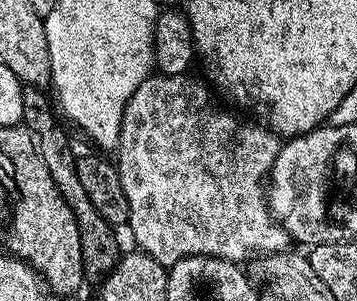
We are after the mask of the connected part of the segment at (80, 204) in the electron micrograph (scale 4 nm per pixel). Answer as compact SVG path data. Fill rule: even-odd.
M41 87L25 88L23 91L23 122L33 130L37 153L43 159L43 163L47 167L59 195L63 195L67 207L71 207L71 211L75 215L79 227L79 239L81 240L81 264L85 266L86 274L90 278L100 279L119 260L117 245L113 242L114 230L88 201L87 192L83 191L83 186L79 183L79 178L76 175L73 145L69 142L68 135L57 126L58 114L55 112L54 102L50 99L50 96L48 99L45 92L46 90ZM53 109L55 114L53 114Z

